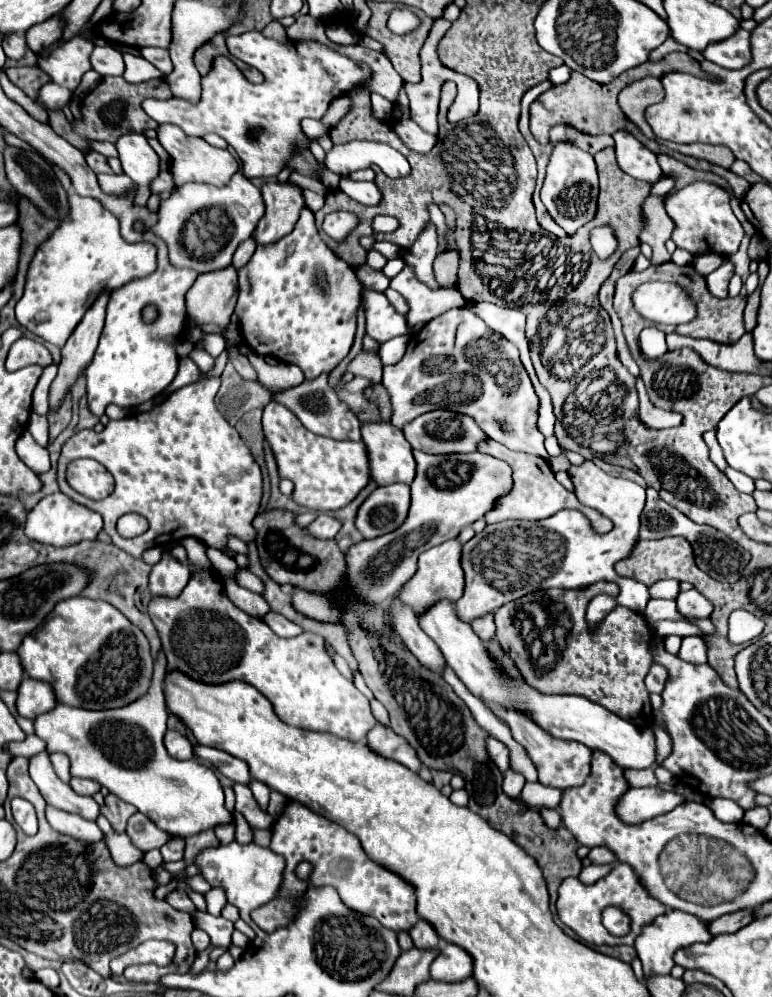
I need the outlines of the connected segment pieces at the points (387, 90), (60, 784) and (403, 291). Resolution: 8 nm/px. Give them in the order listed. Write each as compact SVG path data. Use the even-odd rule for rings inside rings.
M334 45L334 49L360 65L368 65L370 79L362 85L370 93L379 93L390 102L396 102L400 87L404 85L400 75L392 69L392 63L378 51L372 51L364 45Z
M40 753L30 759L30 777L38 785L44 801L56 809L62 809L66 813L76 813L88 821L96 821L100 817L100 805L92 797L82 797L68 783L64 783L50 759L48 753Z
M406 265L404 271L400 271L392 283L392 289L396 289L410 305L410 311L406 315L408 325L414 327L418 323L426 323L440 313L454 309L454 307L464 307L466 299L460 295L458 289L430 289L424 283L420 283L412 269Z

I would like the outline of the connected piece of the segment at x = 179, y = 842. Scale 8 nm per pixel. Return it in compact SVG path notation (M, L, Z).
M170 835L170 841L164 847L160 847L164 861L182 861L184 859L184 845L186 845L184 837Z

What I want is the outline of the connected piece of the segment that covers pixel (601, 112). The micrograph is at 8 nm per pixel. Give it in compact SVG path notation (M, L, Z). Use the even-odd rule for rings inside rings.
M670 53L668 57L660 59L660 61L646 61L642 63L640 67L634 67L634 69L628 69L624 75L616 77L612 83L608 85L600 85L600 83L594 83L590 79L586 79L582 73L572 73L570 79L562 85L554 85L550 87L546 93L542 93L532 105L530 105L530 131L534 135L536 141L540 143L548 143L548 133L554 125L560 125L564 121L564 125L570 125L582 133L616 133L616 131L628 131L632 135L636 135L640 139L640 143L650 149L652 153L660 155L660 153L666 153L682 163L686 163L688 167L692 169L702 169L702 163L694 157L688 157L688 155L682 155L682 153L676 153L672 149L664 149L660 143L654 143L654 141L648 141L640 129L636 125L632 125L632 121L628 121L628 117L622 113L622 109L618 107L618 93L634 83L636 79L642 79L642 77L662 77L664 73L668 71L686 71L690 75L696 75L696 77L706 77L706 73L702 71L700 63L696 59L692 59L688 53Z

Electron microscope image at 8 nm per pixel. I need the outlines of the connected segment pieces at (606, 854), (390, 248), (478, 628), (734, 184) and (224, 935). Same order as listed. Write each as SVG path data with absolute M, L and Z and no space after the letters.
M594 847L588 853L588 859L594 865L608 865L616 861L616 855L608 847Z
M376 241L376 243L372 245L372 249L382 253L388 260L401 257L403 254L402 250L398 246L389 242Z
M490 613L488 617L476 619L476 621L472 623L472 629L474 629L474 633L476 633L482 641L492 641L492 639L496 639L496 635L494 635L494 621L492 621L492 613Z
M708 163L708 171L714 171L716 175L724 177L726 181L730 181L730 186L738 199L742 199L742 196L745 195L750 188L750 183L748 183L746 179L734 175L732 171L728 171L728 169L724 169L724 167L716 167L716 165L710 165L710 163Z
M196 911L194 913L194 923L196 927L204 929L210 935L212 947L230 947L230 935L234 931L234 923L230 923L224 917L212 917L210 913Z

